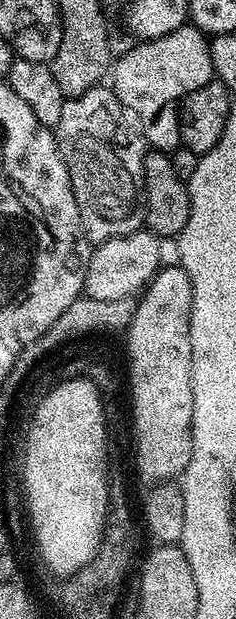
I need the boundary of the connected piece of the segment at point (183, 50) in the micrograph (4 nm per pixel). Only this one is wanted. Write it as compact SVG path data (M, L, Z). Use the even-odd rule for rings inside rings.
M184 26L168 36L162 36L156 40L144 40L136 45L136 48L129 49L120 60L118 57L114 61L115 84L113 83L113 91L119 95L120 102L137 121L142 139L152 149L170 154L181 144L179 138L181 102L186 100L187 95L193 90L201 90L201 86L211 83L213 79L211 46L208 37L194 26Z

